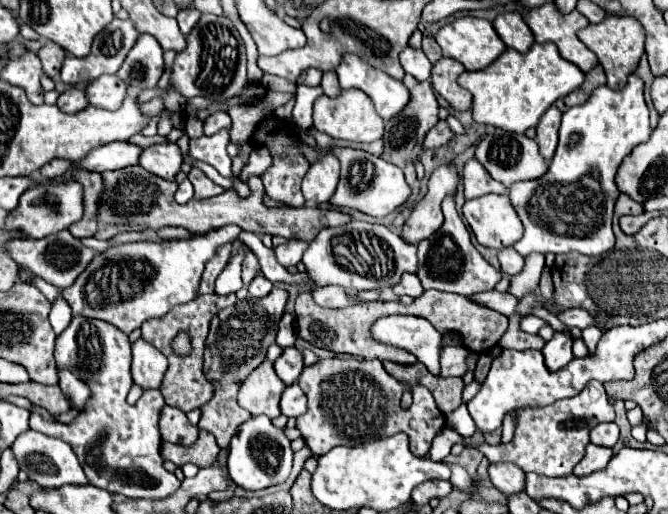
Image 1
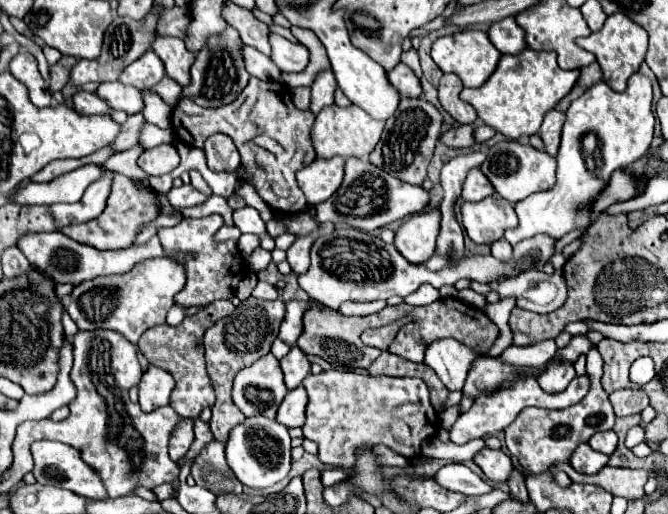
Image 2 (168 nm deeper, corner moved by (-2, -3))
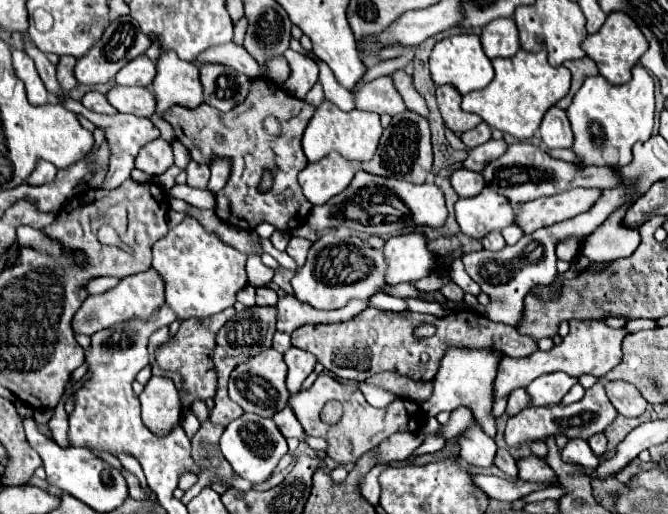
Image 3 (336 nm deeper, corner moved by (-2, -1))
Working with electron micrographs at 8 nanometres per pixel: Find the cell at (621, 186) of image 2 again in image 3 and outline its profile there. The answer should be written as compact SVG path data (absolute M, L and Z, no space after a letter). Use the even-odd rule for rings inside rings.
M575 187L551 197L539 197L531 203L525 203L515 221L519 223L519 227L523 227L525 233L531 233L539 227L547 227L551 223L571 219L579 213L587 213L591 209L591 203L595 203L601 195L603 189Z

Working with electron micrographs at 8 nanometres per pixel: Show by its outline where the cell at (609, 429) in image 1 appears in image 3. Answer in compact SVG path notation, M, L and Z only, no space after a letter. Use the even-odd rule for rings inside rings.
M597 433L597 435L589 437L587 443L591 445L591 449L593 449L593 453L595 453L597 457L601 457L601 455L607 451L607 437L605 437L603 433Z

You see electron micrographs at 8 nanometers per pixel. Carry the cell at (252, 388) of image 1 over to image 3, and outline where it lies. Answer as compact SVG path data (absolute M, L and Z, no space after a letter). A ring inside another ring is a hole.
M275 349L263 351L255 357L251 357L247 363L241 363L233 369L229 379L229 397L249 413L257 413L261 417L273 417L277 411L281 411L287 405L289 391L285 387L285 375L287 365L283 361L283 355Z

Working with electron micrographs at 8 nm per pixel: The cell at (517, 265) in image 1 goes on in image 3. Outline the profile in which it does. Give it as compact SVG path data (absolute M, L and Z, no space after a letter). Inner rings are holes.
M493 231L491 235L485 235L485 237L481 239L481 243L483 243L483 247L489 249L489 251L501 251L501 249L505 247L505 239L503 239L503 235L501 235L499 231Z

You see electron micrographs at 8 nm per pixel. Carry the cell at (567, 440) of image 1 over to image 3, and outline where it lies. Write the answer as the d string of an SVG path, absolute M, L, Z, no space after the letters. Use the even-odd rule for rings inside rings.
M597 381L591 389L587 389L585 397L573 405L567 405L567 407L563 407L563 405L529 407L529 409L523 409L519 415L511 417L507 421L507 429L505 429L505 443L513 449L519 449L525 443L545 441L545 439L557 437L557 435L565 435L569 439L575 439L575 437L589 439L591 435L605 431L605 427L611 425L615 417L617 417L617 411L611 405L611 401L607 399L605 385L601 381Z

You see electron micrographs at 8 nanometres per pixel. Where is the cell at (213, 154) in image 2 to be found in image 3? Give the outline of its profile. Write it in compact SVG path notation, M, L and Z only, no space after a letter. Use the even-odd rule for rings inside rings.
M215 159L211 163L211 179L209 179L209 191L221 191L221 187L227 183L231 175L231 159Z

